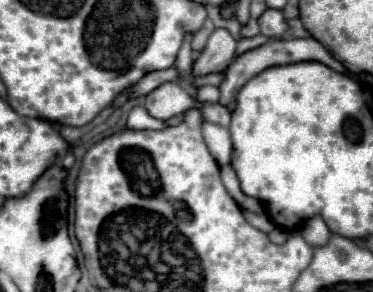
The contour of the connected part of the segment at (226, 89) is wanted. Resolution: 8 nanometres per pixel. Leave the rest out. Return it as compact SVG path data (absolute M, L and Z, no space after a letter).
M311 36L309 38L285 38L285 40L269 40L267 44L263 44L263 46L259 46L259 48L253 48L253 50L247 50L247 52L243 52L243 54L239 54L233 62L231 62L231 66L225 70L225 78L223 78L223 82L219 84L219 92L221 92L221 98L219 98L219 104L221 106L227 106L227 108L235 108L235 98L237 98L237 92L247 84L247 80L251 80L253 76L257 76L259 72L263 72L265 68L271 68L271 66L281 66L281 64L291 64L291 62L303 62L303 60L315 60L315 62L321 62L321 64L327 64L329 68L333 68L333 70L337 70L337 72L345 72L345 74L349 74L347 70L345 70L345 66L341 64L341 62L337 62L333 56L329 56L329 52L317 42L317 40L313 40Z

